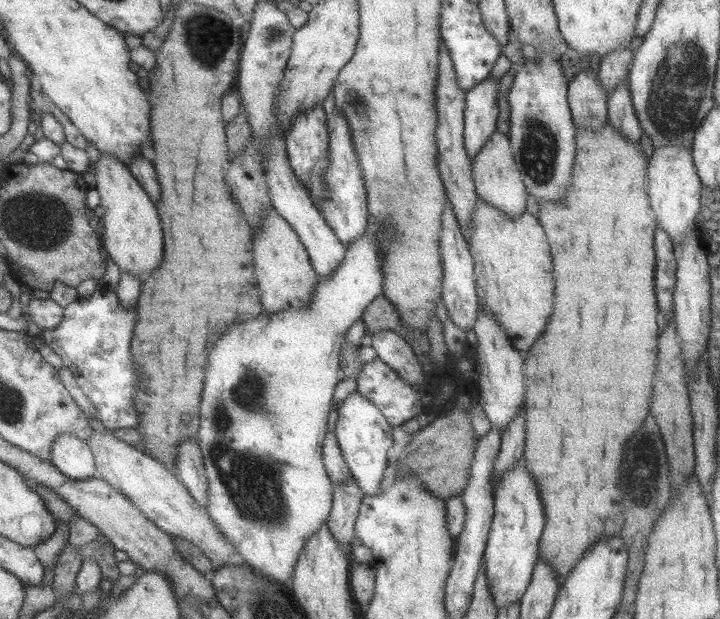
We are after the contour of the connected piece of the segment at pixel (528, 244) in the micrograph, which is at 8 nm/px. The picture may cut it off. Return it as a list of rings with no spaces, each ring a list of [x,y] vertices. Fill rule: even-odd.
[[[477,198],[477,205],[473,210],[472,236],[469,249],[474,259],[475,281],[479,306],[484,311],[490,311],[500,329],[506,337],[523,354],[527,354],[534,346],[554,312],[554,268],[552,268],[552,252],[547,234],[540,224],[539,218],[532,216],[528,211],[516,218],[503,214],[499,208],[487,204]]]

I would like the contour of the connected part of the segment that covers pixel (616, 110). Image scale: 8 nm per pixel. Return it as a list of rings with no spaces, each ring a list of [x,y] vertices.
[[[629,80],[625,81],[616,89],[612,90],[607,98],[607,117],[609,122],[629,142],[640,143],[643,130],[639,125],[632,95],[630,95]]]

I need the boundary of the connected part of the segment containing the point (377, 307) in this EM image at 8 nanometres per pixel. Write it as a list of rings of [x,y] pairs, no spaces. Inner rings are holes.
[[[383,295],[376,296],[362,316],[366,333],[374,335],[382,331],[399,330],[401,321],[394,305]]]

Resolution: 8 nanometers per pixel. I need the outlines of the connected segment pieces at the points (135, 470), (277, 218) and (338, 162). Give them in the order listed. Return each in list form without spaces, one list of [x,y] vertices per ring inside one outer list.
[[[108,431],[97,434],[90,444],[97,456],[99,476],[111,482],[118,490],[127,494],[154,522],[173,536],[187,538],[197,545],[211,560],[222,560],[230,563],[241,559],[239,548],[227,539],[226,533],[217,525],[208,508],[200,504],[188,490],[174,470],[152,455],[146,454],[138,446],[134,446]]]
[[[276,208],[267,210],[265,224],[261,226],[261,230],[256,231],[255,258],[266,313],[272,315],[292,309],[304,309],[318,295],[321,274],[316,270],[301,234]]]
[[[338,109],[338,117],[329,121],[333,136],[331,150],[333,166],[325,174],[329,192],[325,196],[322,212],[328,222],[337,230],[338,236],[347,244],[352,244],[365,234],[369,219],[368,190],[365,189],[361,160],[354,144],[354,137],[349,120]]]

